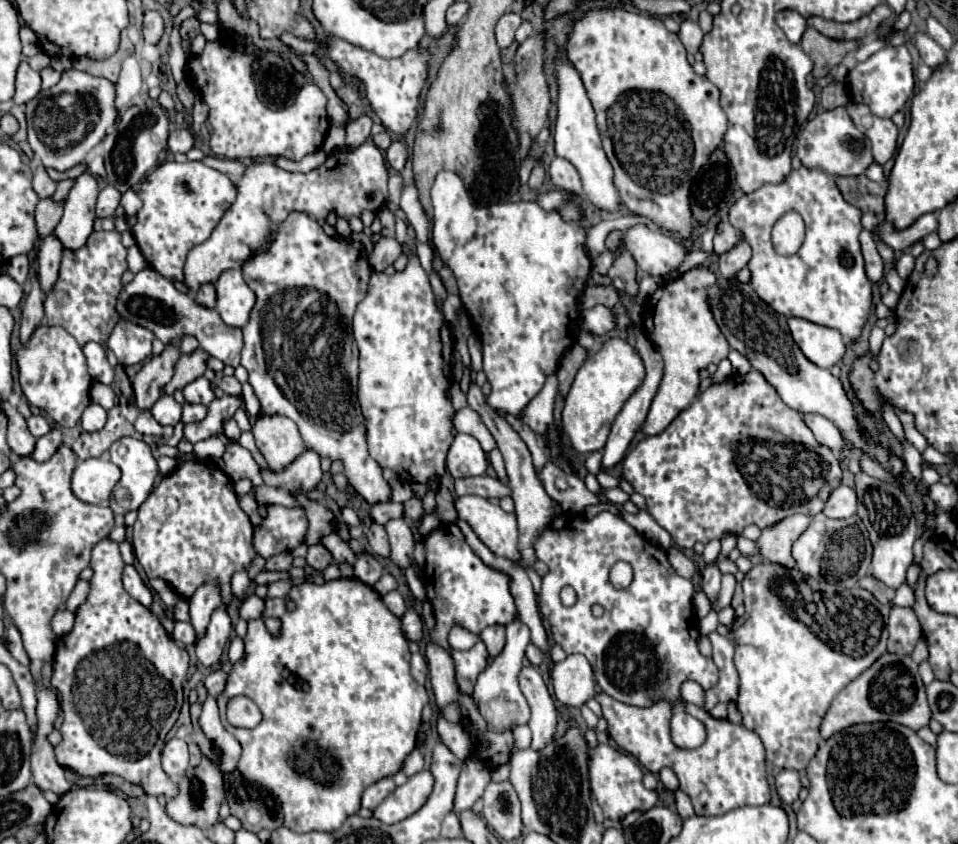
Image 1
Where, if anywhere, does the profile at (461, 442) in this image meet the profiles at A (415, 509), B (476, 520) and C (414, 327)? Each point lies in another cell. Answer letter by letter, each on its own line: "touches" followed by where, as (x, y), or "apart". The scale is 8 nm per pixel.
A: apart
B: apart
C: touches (448, 450)

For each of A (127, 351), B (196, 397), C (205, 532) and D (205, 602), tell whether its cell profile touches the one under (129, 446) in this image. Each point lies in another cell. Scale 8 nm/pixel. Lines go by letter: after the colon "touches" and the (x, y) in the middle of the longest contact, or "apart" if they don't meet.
A: apart
B: apart
C: touches (148, 494)
D: apart

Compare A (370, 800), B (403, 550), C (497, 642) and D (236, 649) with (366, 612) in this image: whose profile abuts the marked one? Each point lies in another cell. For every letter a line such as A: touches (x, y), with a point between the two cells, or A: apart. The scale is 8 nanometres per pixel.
A: touches (369, 785)
B: apart
C: apart
D: touches (244, 652)

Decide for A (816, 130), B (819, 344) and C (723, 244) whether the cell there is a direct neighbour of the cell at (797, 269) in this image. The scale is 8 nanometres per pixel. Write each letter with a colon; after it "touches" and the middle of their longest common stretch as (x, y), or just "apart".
A: touches (819, 168)
B: touches (820, 324)
C: touches (734, 227)

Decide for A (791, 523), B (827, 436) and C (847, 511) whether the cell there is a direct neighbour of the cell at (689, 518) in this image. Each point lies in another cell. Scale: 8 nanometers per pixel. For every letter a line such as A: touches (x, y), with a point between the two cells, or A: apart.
A: touches (785, 517)
B: touches (812, 433)
C: touches (830, 495)

